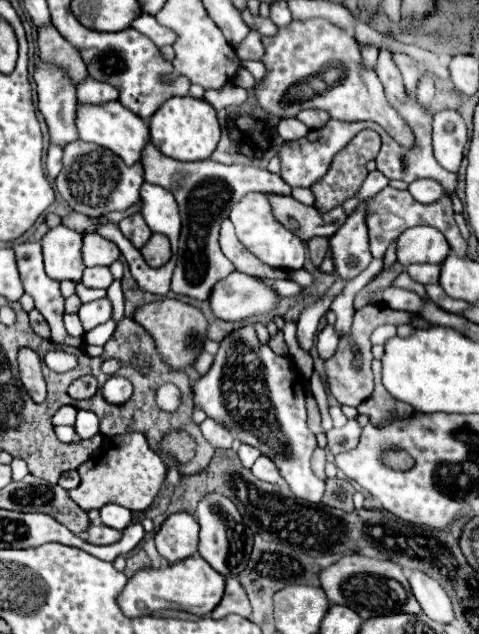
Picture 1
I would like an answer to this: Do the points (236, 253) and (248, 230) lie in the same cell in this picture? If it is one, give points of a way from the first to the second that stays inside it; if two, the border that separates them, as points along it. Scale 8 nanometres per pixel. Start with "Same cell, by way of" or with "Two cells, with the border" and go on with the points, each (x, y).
Two cells, with the border (229, 218), (235, 226), (238, 240), (254, 256), (257, 256), (257, 259), (260, 259), (269, 267), (290, 270)

